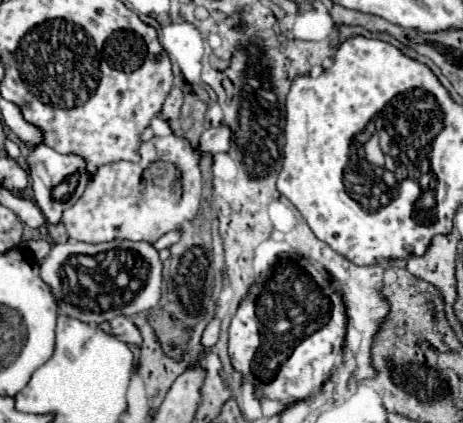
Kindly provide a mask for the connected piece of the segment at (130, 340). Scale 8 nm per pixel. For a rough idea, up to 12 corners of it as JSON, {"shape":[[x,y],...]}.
{"shape":[[126,316],[100,328],[126,344],[142,344],[140,330]]}

